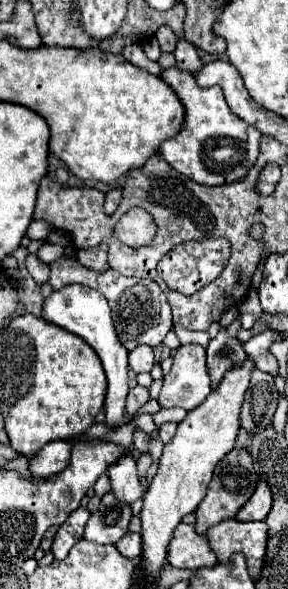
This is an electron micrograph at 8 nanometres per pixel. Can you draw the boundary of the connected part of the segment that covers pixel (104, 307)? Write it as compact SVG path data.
M71 284L63 290L53 292L43 306L43 318L47 322L59 324L59 328L83 338L101 358L105 374L107 374L107 396L105 396L105 426L111 430L121 428L131 420L131 416L125 410L125 398L127 398L127 350L123 350L123 344L117 338L109 304L101 292L95 292L93 288Z

